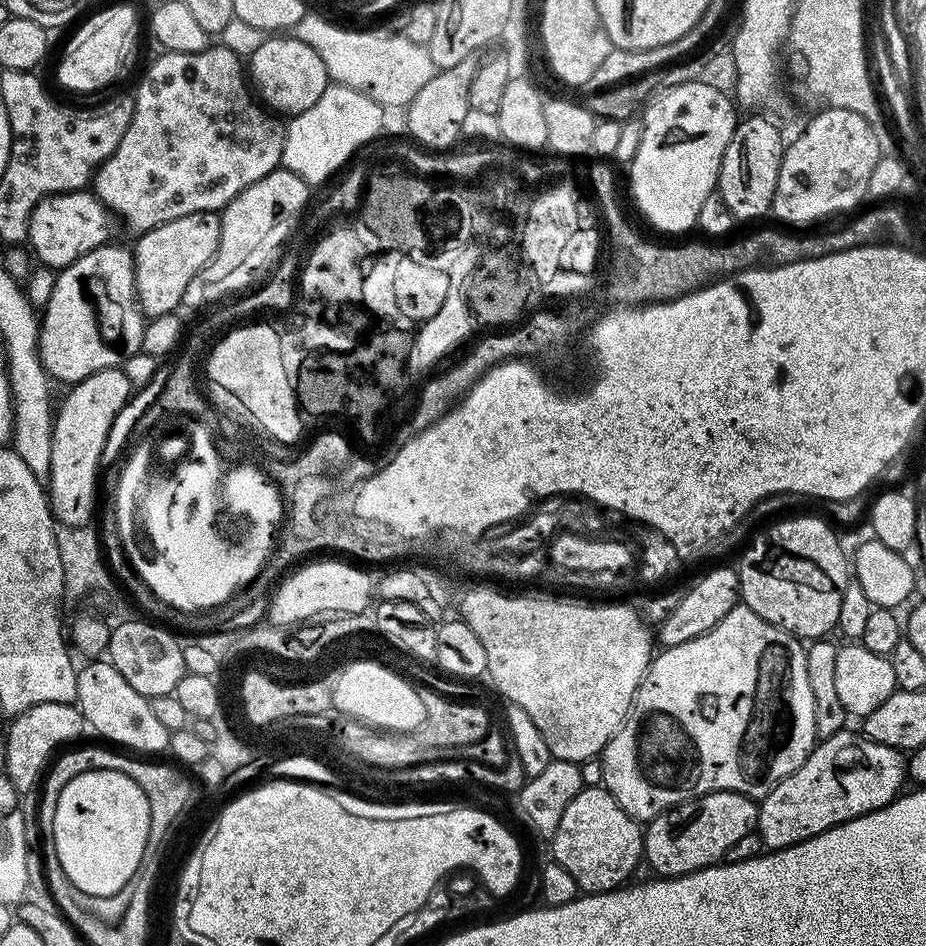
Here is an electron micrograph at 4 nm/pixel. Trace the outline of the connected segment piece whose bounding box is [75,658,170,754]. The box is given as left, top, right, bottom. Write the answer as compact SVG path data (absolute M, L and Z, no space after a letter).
M96 658L76 674L76 707L84 715L85 725L93 728L100 736L121 744L124 748L133 748L133 753L164 752L168 746L170 733L166 726L158 723L154 710L150 710L149 697L138 694L122 674L107 658Z

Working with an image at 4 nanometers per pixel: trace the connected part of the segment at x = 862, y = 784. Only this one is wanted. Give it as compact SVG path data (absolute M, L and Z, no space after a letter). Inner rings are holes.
M845 730L820 740L806 758L806 762L802 762L802 766L798 766L794 774L782 778L782 782L775 784L768 791L768 795L759 801L760 816L756 819L756 828L765 849L775 850L806 842L834 826L878 810L901 795L905 787L904 780L906 781L905 753L899 748L882 746L882 742L874 742L869 736L856 732Z

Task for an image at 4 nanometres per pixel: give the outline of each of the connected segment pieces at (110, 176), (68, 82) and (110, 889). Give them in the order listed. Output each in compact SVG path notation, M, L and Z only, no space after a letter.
M208 46L203 52L165 51L161 55L149 66L148 73L145 74L144 81L140 84L140 89L134 92L136 102L134 114L122 142L118 142L118 150L114 150L114 154L98 169L94 177L94 195L119 223L121 220L130 231L136 232L135 234L143 234L166 222L174 222L174 218L186 218L186 214L219 213L231 200L238 198L238 194L242 194L242 190L246 190L246 186L254 186L254 182L258 182L258 178L266 178L266 174L281 167L283 158L285 125L283 123L280 125L276 121L279 119L267 107L262 106L261 101L254 95L249 77L246 75L245 61L238 53L223 46L217 46L217 48Z
M112 4L101 12L95 12L69 38L56 68L57 82L72 92L96 92L114 83L128 55L136 48L136 12L130 5Z
M106 767L82 772L66 782L53 818L50 839L64 871L63 879L85 896L113 896L125 891L141 871L150 834L146 795L126 774Z

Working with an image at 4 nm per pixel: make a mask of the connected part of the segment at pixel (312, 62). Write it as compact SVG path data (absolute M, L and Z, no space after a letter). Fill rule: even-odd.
M288 34L265 38L258 50L254 50L250 57L250 80L259 99L276 114L295 114L309 110L330 84L322 58L306 42L293 39Z

